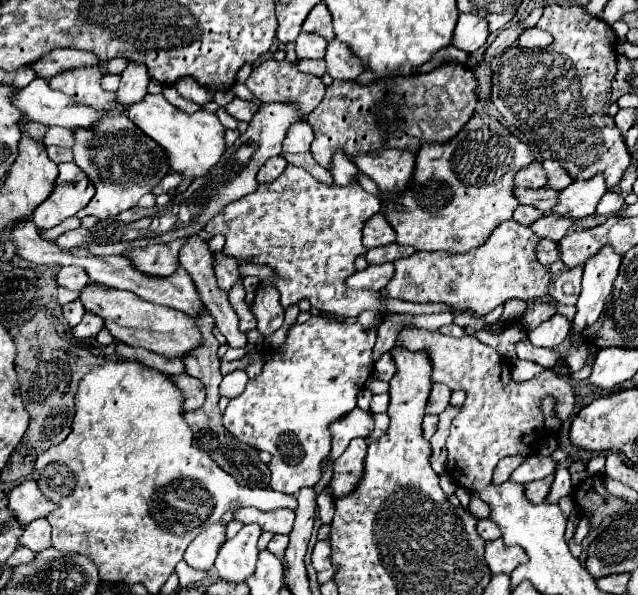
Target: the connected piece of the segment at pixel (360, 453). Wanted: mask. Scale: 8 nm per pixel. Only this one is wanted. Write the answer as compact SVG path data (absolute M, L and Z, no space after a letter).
M355 438L351 440L351 444L347 446L347 450L335 460L335 472L331 478L331 488L333 488L333 496L341 498L345 494L349 494L361 480L363 476L363 460L367 454L367 440L365 438Z

